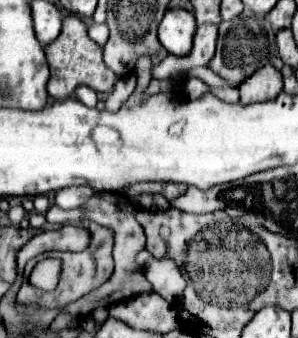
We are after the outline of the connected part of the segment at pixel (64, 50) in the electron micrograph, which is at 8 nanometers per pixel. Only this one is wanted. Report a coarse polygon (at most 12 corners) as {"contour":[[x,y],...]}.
{"contour":[[78,16],[44,48],[48,94],[110,92],[116,74]]}

